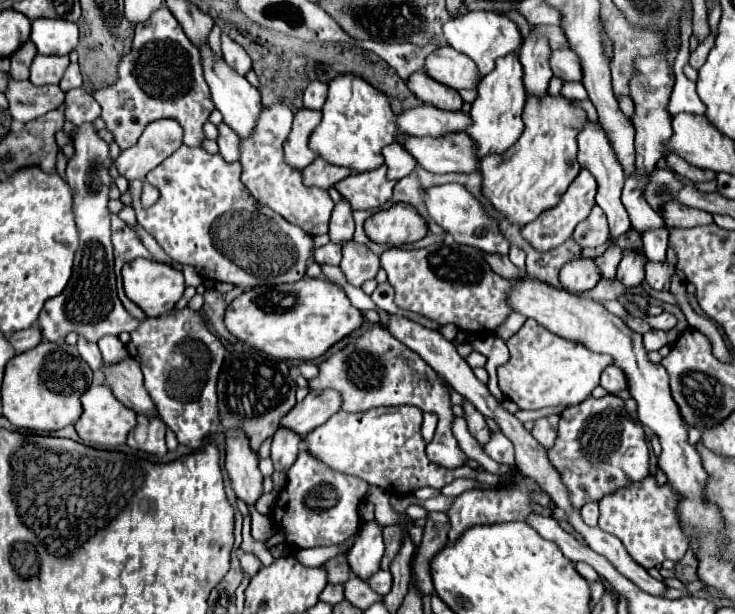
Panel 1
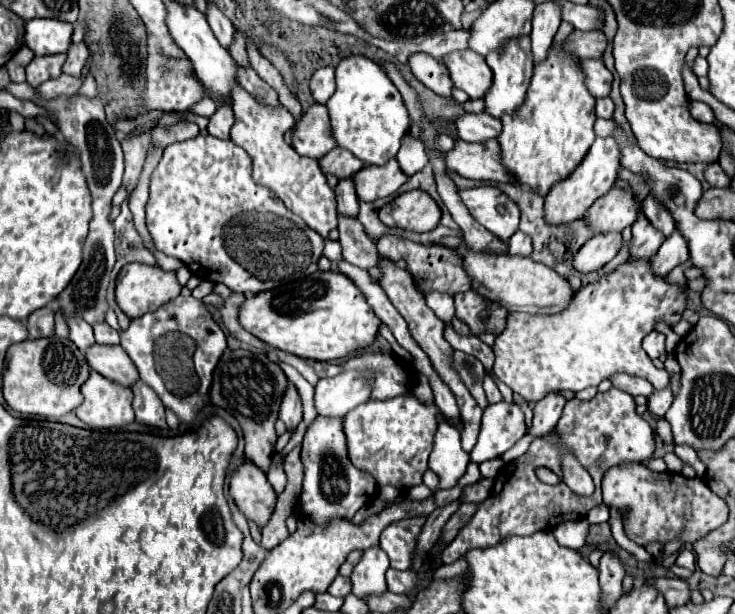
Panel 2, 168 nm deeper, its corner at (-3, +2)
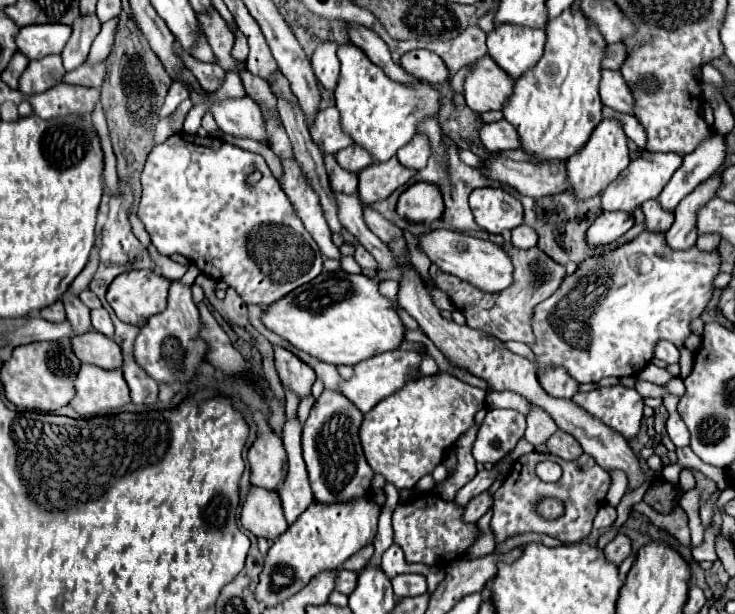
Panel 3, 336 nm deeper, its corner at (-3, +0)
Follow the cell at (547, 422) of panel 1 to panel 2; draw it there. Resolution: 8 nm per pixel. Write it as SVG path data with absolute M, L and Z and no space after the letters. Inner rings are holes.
M560 392L546 394L540 402L536 402L530 436L540 436L540 434L550 432L556 426L558 418L562 416L564 404L566 404L566 398Z

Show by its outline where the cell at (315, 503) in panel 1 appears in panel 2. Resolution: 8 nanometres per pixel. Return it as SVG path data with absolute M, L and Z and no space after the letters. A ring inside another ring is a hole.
M320 414L314 418L302 442L302 464L304 484L300 494L300 510L316 524L326 524L332 518L350 520L356 510L376 496L376 480L368 472L352 466L348 458L342 418L320 418Z

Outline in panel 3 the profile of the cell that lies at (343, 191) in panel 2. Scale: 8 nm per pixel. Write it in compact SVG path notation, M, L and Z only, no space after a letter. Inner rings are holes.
M326 156L326 170L330 176L330 186L332 192L336 194L356 194L358 192L358 176L352 172L344 172L338 164L334 156Z

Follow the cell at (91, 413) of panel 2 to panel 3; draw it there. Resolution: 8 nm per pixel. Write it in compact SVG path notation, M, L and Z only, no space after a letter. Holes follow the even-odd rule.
M82 364L76 376L76 396L70 406L80 418L112 416L130 404L128 384L120 370L102 370L90 364Z

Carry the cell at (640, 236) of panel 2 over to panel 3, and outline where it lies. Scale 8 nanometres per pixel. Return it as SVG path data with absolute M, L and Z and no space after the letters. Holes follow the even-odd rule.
M648 200L642 204L642 212L644 212L644 224L648 232L658 232L664 234L668 232L668 228L674 222L674 214L668 214L660 208L660 204L656 204L656 200Z

